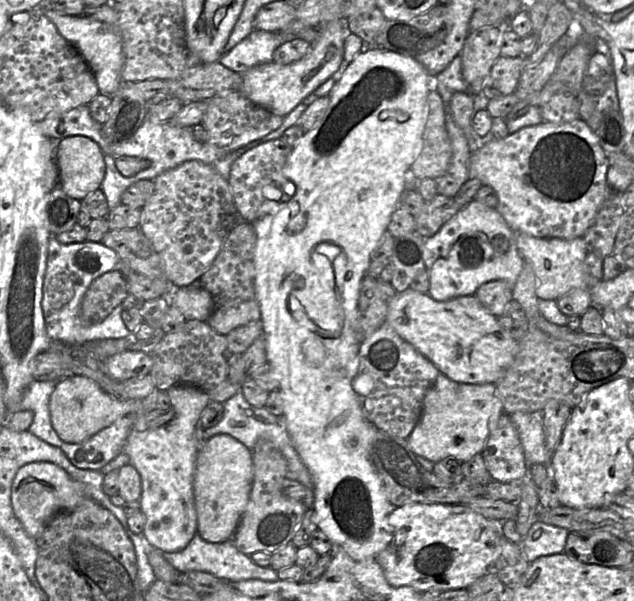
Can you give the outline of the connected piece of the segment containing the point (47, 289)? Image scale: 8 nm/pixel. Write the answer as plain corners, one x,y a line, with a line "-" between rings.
55,236
48,243
46,271
43,282
42,310
47,335
70,345
83,345
107,339
129,338
132,333
122,320
122,307
116,307
100,323
86,326
81,322
80,309
83,296
91,283
101,275
118,270
119,256
100,242
61,244

